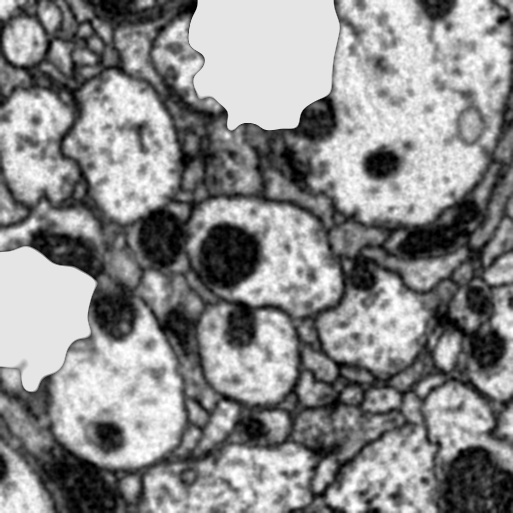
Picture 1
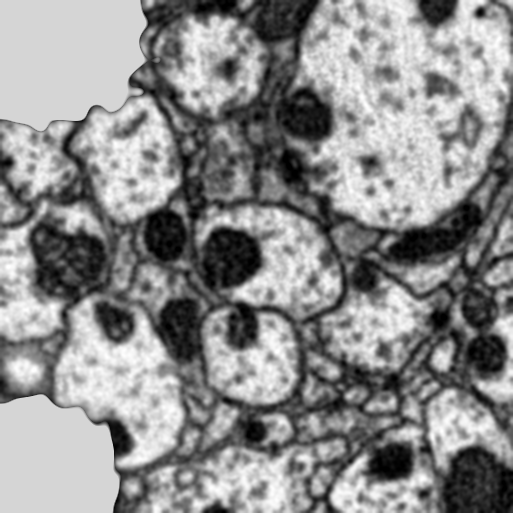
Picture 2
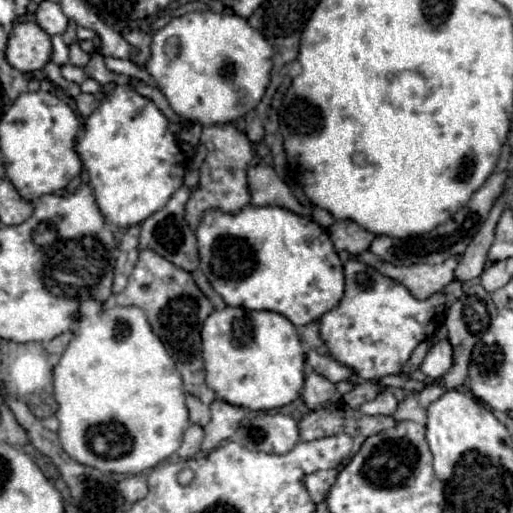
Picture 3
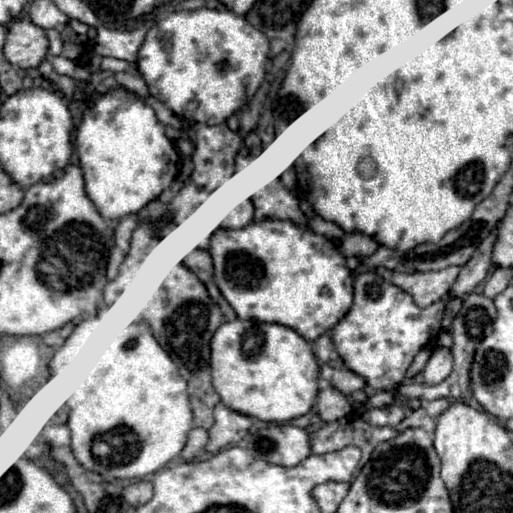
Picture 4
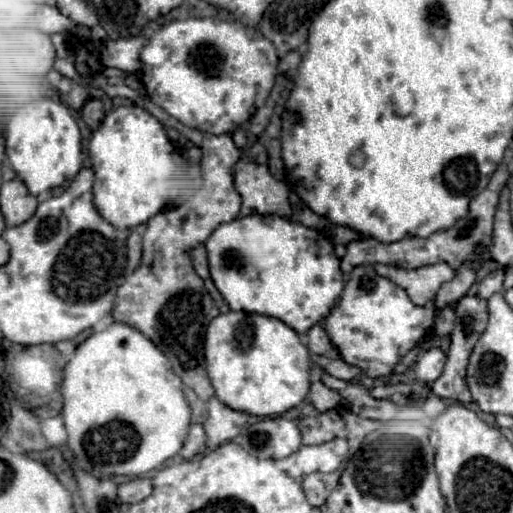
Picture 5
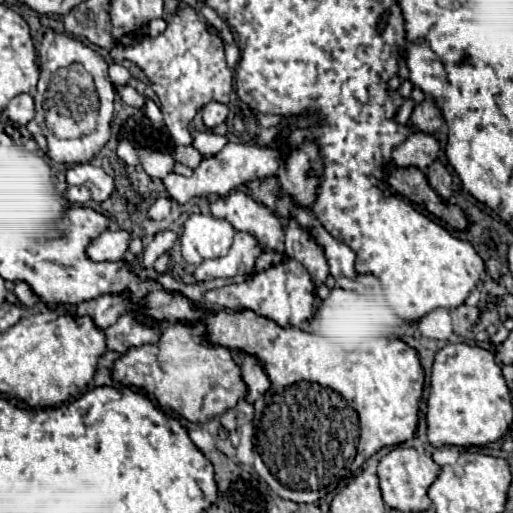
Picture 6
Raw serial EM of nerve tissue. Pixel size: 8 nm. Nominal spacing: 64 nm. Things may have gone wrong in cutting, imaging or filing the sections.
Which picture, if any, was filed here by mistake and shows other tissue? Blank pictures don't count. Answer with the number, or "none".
6

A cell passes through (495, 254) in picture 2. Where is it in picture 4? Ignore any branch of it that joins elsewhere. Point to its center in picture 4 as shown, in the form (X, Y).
(511, 251)

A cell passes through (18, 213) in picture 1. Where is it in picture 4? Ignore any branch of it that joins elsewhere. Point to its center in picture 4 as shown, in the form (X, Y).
(2, 195)

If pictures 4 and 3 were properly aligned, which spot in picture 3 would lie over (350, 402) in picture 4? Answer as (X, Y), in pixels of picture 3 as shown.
(340, 392)

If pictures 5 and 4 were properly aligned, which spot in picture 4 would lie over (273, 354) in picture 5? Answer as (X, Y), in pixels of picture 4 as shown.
(283, 364)

